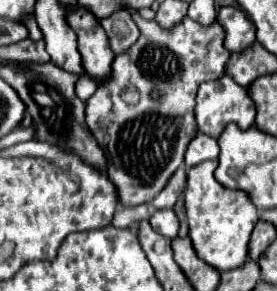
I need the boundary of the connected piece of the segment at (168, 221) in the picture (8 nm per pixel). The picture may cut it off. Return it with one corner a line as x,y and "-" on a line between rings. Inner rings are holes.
156,210
150,218
150,224
158,234
166,238
176,238
178,228
180,228
180,220
174,210

